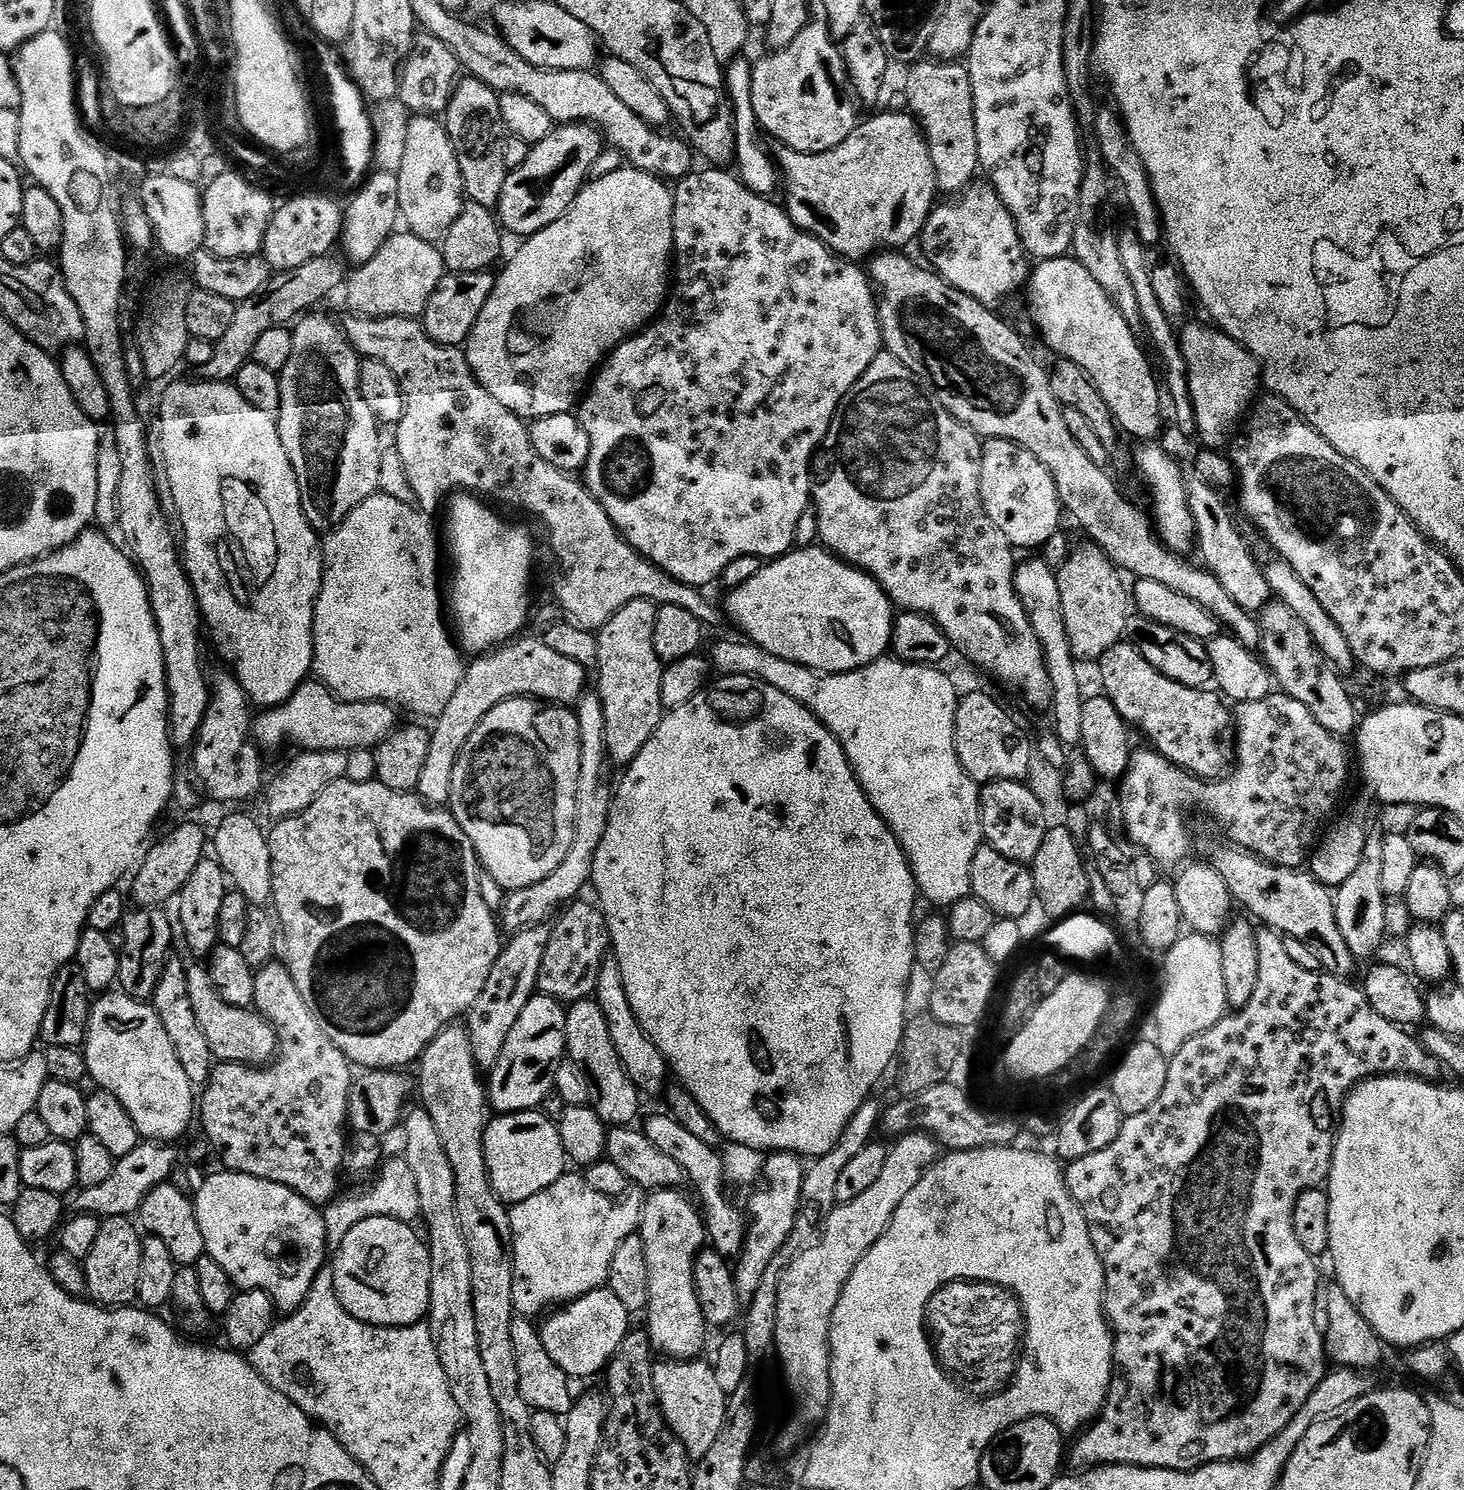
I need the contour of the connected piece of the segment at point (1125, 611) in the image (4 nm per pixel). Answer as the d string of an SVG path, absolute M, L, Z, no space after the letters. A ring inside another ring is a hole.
M1091 542L1071 549L1063 564L1055 569L1066 634L1077 661L1099 661L1102 654L1125 639L1124 631L1130 615L1130 592L1120 579L1121 573L1108 555Z

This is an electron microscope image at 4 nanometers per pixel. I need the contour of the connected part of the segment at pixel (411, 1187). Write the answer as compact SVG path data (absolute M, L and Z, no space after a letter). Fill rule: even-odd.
M402 1156L392 1159L389 1157L379 1167L376 1176L372 1186L364 1192L348 1198L339 1197L323 1209L329 1249L339 1248L342 1240L346 1238L346 1234L366 1218L394 1218L395 1221L411 1224L419 1219L421 1207L419 1205L418 1182L414 1173L411 1172L409 1163Z

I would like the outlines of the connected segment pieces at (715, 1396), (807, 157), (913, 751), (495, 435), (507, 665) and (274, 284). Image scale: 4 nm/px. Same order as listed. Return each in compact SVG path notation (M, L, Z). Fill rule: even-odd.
M664 1358L653 1363L652 1377L654 1378L654 1390L656 1397L660 1403L660 1408L664 1412L664 1420L668 1427L679 1440L684 1443L684 1448L693 1461L702 1459L710 1451L710 1446L714 1446L714 1442L718 1442L718 1434L722 1434L722 1430L728 1421L728 1402L730 1397L722 1390L722 1385L718 1383L718 1374L714 1374L711 1363L704 1358L695 1360L674 1360Z
M904 110L884 112L881 116L870 117L865 124L864 121L857 123L844 141L825 152L799 152L777 147L774 160L782 177L782 204L788 217L837 256L853 262L867 261L885 250L904 250L911 240L913 243L919 237L938 200L936 171L930 162L924 133L915 116Z
M740 640L718 641L710 655L711 667L715 671L717 668L721 677L752 676L782 690L782 694L810 709L828 727L842 746L860 789L900 843L923 899L925 896L932 904L951 906L971 896L970 866L984 840L980 788L962 770L962 762L958 762L954 746L958 695L950 679L936 666L907 664L895 658L881 658L852 672L820 675L798 662L786 662L786 658L778 658L756 644Z
M348 314L342 320L344 337L352 343L352 348L361 357L377 360L386 366L398 378L404 395L404 413L399 424L395 425L396 440L394 446L402 458L406 478L414 489L414 498L421 512L436 514L453 494L461 490L479 494L497 505L517 508L528 516L540 520L548 531L548 548L556 555L556 564L561 576L556 580L556 600L569 612L571 623L590 633L599 632L622 606L635 600L648 600L651 604L673 604L682 606L698 618L700 623L711 626L722 620L722 612L715 608L699 588L692 588L678 578L667 576L658 566L654 566L641 554L635 552L624 541L624 535L610 522L610 514L579 479L569 473L550 466L546 458L538 458L538 450L530 442L528 424L516 416L494 394L490 394L476 380L468 364L467 355L459 347L447 348L434 342L426 334L423 323L411 316L357 316Z
M525 635L503 646L497 646L487 654L480 654L464 669L462 682L450 698L446 710L435 717L430 728L430 754L422 765L416 792L420 799L433 806L444 806L452 799L454 766L458 766L460 751L466 746L470 734L478 730L482 718L490 714L494 706L513 698L539 698L557 706L572 706L585 695L584 683L590 676L586 668L570 658L555 653L543 639ZM525 639L525 640L524 640ZM588 674L588 676L587 676Z
M336 254L319 256L306 262L306 266L277 272L271 280L266 282L262 290L258 290L258 294L239 301L234 314L234 322L230 322L230 330L226 330L226 334L222 334L222 338L215 341L214 358L210 358L206 366L198 369L199 379L217 382L235 381L238 370L242 370L242 366L251 361L254 346L258 338L266 334L266 330L291 325L297 318L315 309L312 307L319 300L326 299L339 284L341 287L346 280L345 261L339 255L337 256Z

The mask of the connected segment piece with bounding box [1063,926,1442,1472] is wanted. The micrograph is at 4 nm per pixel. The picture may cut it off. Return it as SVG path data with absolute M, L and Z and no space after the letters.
M1267 926L1261 927L1257 931L1256 942L1258 952L1258 982L1254 988L1253 997L1250 998L1250 1002L1246 1003L1245 1008L1237 1011L1235 1014L1226 1014L1213 1028L1198 1034L1194 1038L1190 1038L1181 1048L1175 1049L1171 1053L1168 1062L1166 1087L1162 1090L1161 1096L1158 1097L1158 1102L1154 1102L1154 1106L1150 1106L1150 1110L1146 1110L1142 1114L1127 1117L1120 1125L1118 1138L1114 1138L1114 1142L1110 1142L1110 1146L1106 1146L1106 1150L1102 1150L1098 1154L1086 1154L1086 1158L1073 1160L1063 1169L1066 1186L1070 1190L1074 1202L1082 1210L1084 1217L1088 1219L1088 1229L1090 1230L1092 1245L1104 1267L1104 1315L1107 1316L1108 1323L1114 1333L1112 1362L1115 1371L1118 1373L1113 1375L1112 1385L1108 1388L1108 1397L1104 1400L1103 1412L1073 1439L1077 1439L1073 1444L1071 1441L1070 1447L1067 1449L1066 1460L1069 1465L1072 1463L1076 1467L1073 1469L1091 1470L1105 1464L1133 1464L1136 1468L1169 1468L1175 1472L1190 1472L1194 1468L1201 1468L1203 1464L1216 1464L1220 1460L1242 1460L1252 1456L1262 1446L1266 1446L1271 1442L1287 1426L1290 1418L1294 1418L1294 1414L1298 1414L1298 1410L1302 1410L1306 1398L1310 1398L1310 1394L1318 1386L1318 1382L1322 1382L1322 1378L1326 1375L1326 1367L1324 1368L1324 1364L1326 1365L1324 1333L1321 1325L1316 1325L1316 1316L1318 1320L1318 1292L1316 1296L1316 1283L1319 1282L1320 1276L1316 1273L1317 1261L1306 1250L1302 1250L1302 1242L1298 1242L1298 1234L1294 1234L1294 1222L1292 1221L1294 1206L1303 1192L1311 1188L1321 1187L1327 1181L1328 1172L1332 1169L1332 1155L1336 1149L1338 1113L1343 1109L1344 1101L1348 1098L1348 1093L1360 1081L1370 1080L1374 1076L1394 1076L1397 1074L1401 1076L1414 1076L1433 1082L1441 1079L1440 1072L1442 1073L1442 1065L1422 1047L1415 1035L1407 1036L1404 1033L1407 1031L1401 1025L1394 1022L1386 1022L1386 1018L1382 1018L1382 1014L1378 1014L1378 1010L1374 1010L1374 1006L1370 1006L1370 1002L1364 997L1363 987L1356 985L1355 988L1354 985L1348 984L1352 982L1349 982L1347 979L1325 974L1323 971L1311 972L1310 970L1302 970L1302 966L1298 966L1298 962L1294 962L1294 958L1290 958L1290 954L1286 954L1284 937Z

